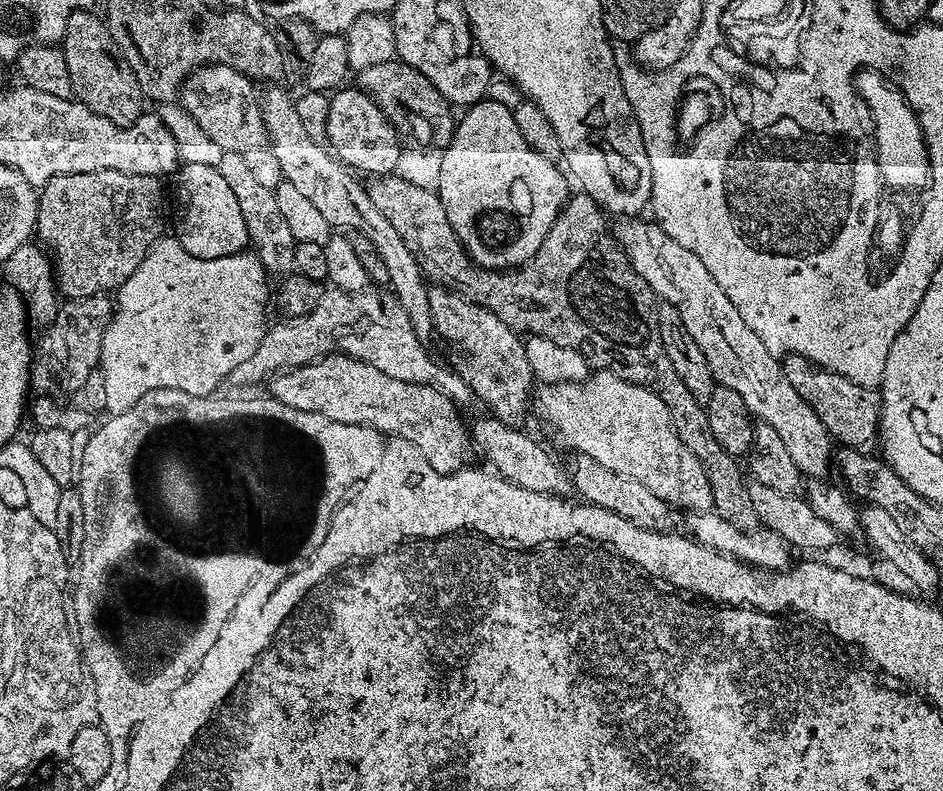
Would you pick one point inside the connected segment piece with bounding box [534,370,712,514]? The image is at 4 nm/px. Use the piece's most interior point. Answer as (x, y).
(626, 427)

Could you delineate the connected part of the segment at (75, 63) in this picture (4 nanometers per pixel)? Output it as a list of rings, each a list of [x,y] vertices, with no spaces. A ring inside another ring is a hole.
[[[92,10],[75,12],[70,14],[70,18],[66,22],[62,47],[66,58],[66,67],[70,69],[72,94],[79,103],[85,104],[90,110],[94,110],[94,114],[102,114],[102,118],[114,122],[114,126],[129,128],[131,124],[138,122],[140,116],[145,115],[146,97],[143,90],[139,88],[138,79],[134,76],[134,72],[123,56],[122,50],[115,44],[107,24],[99,15],[96,17],[96,14]]]

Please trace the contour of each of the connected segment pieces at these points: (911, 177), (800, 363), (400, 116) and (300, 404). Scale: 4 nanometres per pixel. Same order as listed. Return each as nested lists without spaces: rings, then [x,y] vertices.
[[[866,74],[870,76],[870,88],[864,88],[864,80],[860,82],[858,78],[858,84],[860,84],[860,90],[864,92],[864,96],[868,98],[872,110],[874,110],[874,125],[878,126],[878,138],[882,138],[882,146],[880,147],[879,159],[881,161],[887,162],[887,160],[892,160],[889,164],[886,164],[886,168],[892,171],[892,176],[896,180],[904,180],[901,184],[898,184],[899,191],[909,192],[914,190],[914,186],[918,186],[918,182],[926,174],[926,158],[924,158],[924,147],[922,146],[922,130],[919,124],[916,122],[917,111],[910,108],[910,101],[904,100],[904,95],[902,95],[902,90],[899,86],[886,86],[882,84],[882,74]]]
[[[787,355],[782,365],[787,381],[822,419],[837,445],[869,454],[877,451],[880,435],[880,394],[877,389],[858,386],[858,382],[850,382],[850,378],[837,372],[831,376],[816,376],[819,367],[801,356]]]
[[[395,58],[360,70],[358,78],[358,86],[376,103],[378,110],[386,114],[405,145],[437,150],[448,147],[457,126],[454,116],[452,120],[453,109],[442,98],[442,94],[434,90],[433,84],[424,75],[418,74],[418,70],[414,70],[414,66],[406,66],[406,62]]]
[[[333,354],[276,373],[270,387],[272,398],[294,410],[324,415],[334,422],[376,428],[389,438],[410,442],[434,470],[456,472],[465,467],[464,459],[470,453],[469,429],[460,421],[457,401],[435,384],[402,382],[402,378],[390,378],[390,374],[382,374],[382,370],[353,356]]]

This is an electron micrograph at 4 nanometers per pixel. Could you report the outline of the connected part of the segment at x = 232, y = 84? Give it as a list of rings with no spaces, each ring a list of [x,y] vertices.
[[[207,64],[190,73],[179,91],[178,102],[222,151],[245,152],[267,143],[260,98],[253,85],[249,76],[232,67]]]

